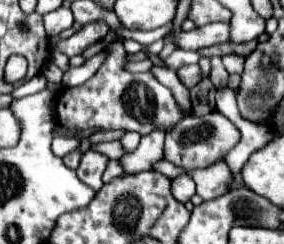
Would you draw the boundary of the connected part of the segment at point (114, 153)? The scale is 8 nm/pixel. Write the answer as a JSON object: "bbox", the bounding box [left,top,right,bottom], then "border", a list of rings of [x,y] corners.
{"bbox":[90,141,124,159],"border":[[[110,141],[110,143],[98,143],[98,145],[92,145],[90,147],[92,151],[98,151],[102,155],[106,155],[108,159],[120,159],[124,153],[122,153],[122,147],[118,141]]]}

